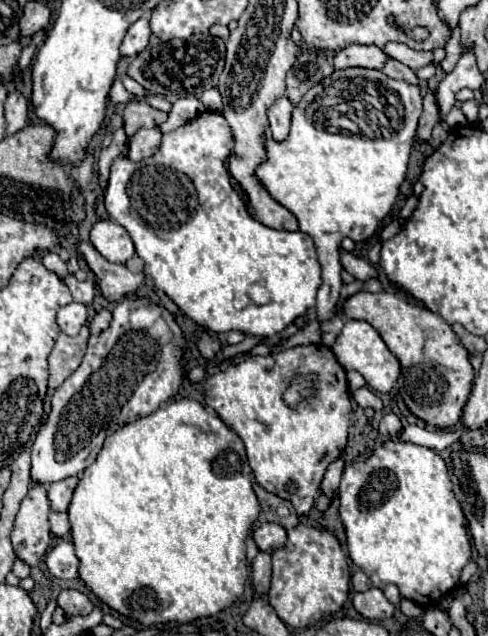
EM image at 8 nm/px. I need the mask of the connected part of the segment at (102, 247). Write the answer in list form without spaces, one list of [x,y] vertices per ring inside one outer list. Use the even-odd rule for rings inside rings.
[[[99,220],[93,224],[91,244],[109,262],[125,264],[135,254],[135,248],[127,230],[113,220]]]

